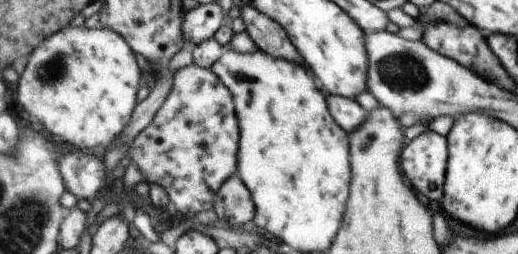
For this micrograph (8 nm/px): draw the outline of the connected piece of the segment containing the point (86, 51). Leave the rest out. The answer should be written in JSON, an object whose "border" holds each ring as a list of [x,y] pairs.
{"border":[[[65,26],[53,33],[28,58],[17,87],[17,102],[29,115],[33,125],[78,149],[108,147],[132,122],[133,113],[144,96],[144,72],[128,40],[109,28],[93,29]]]}

